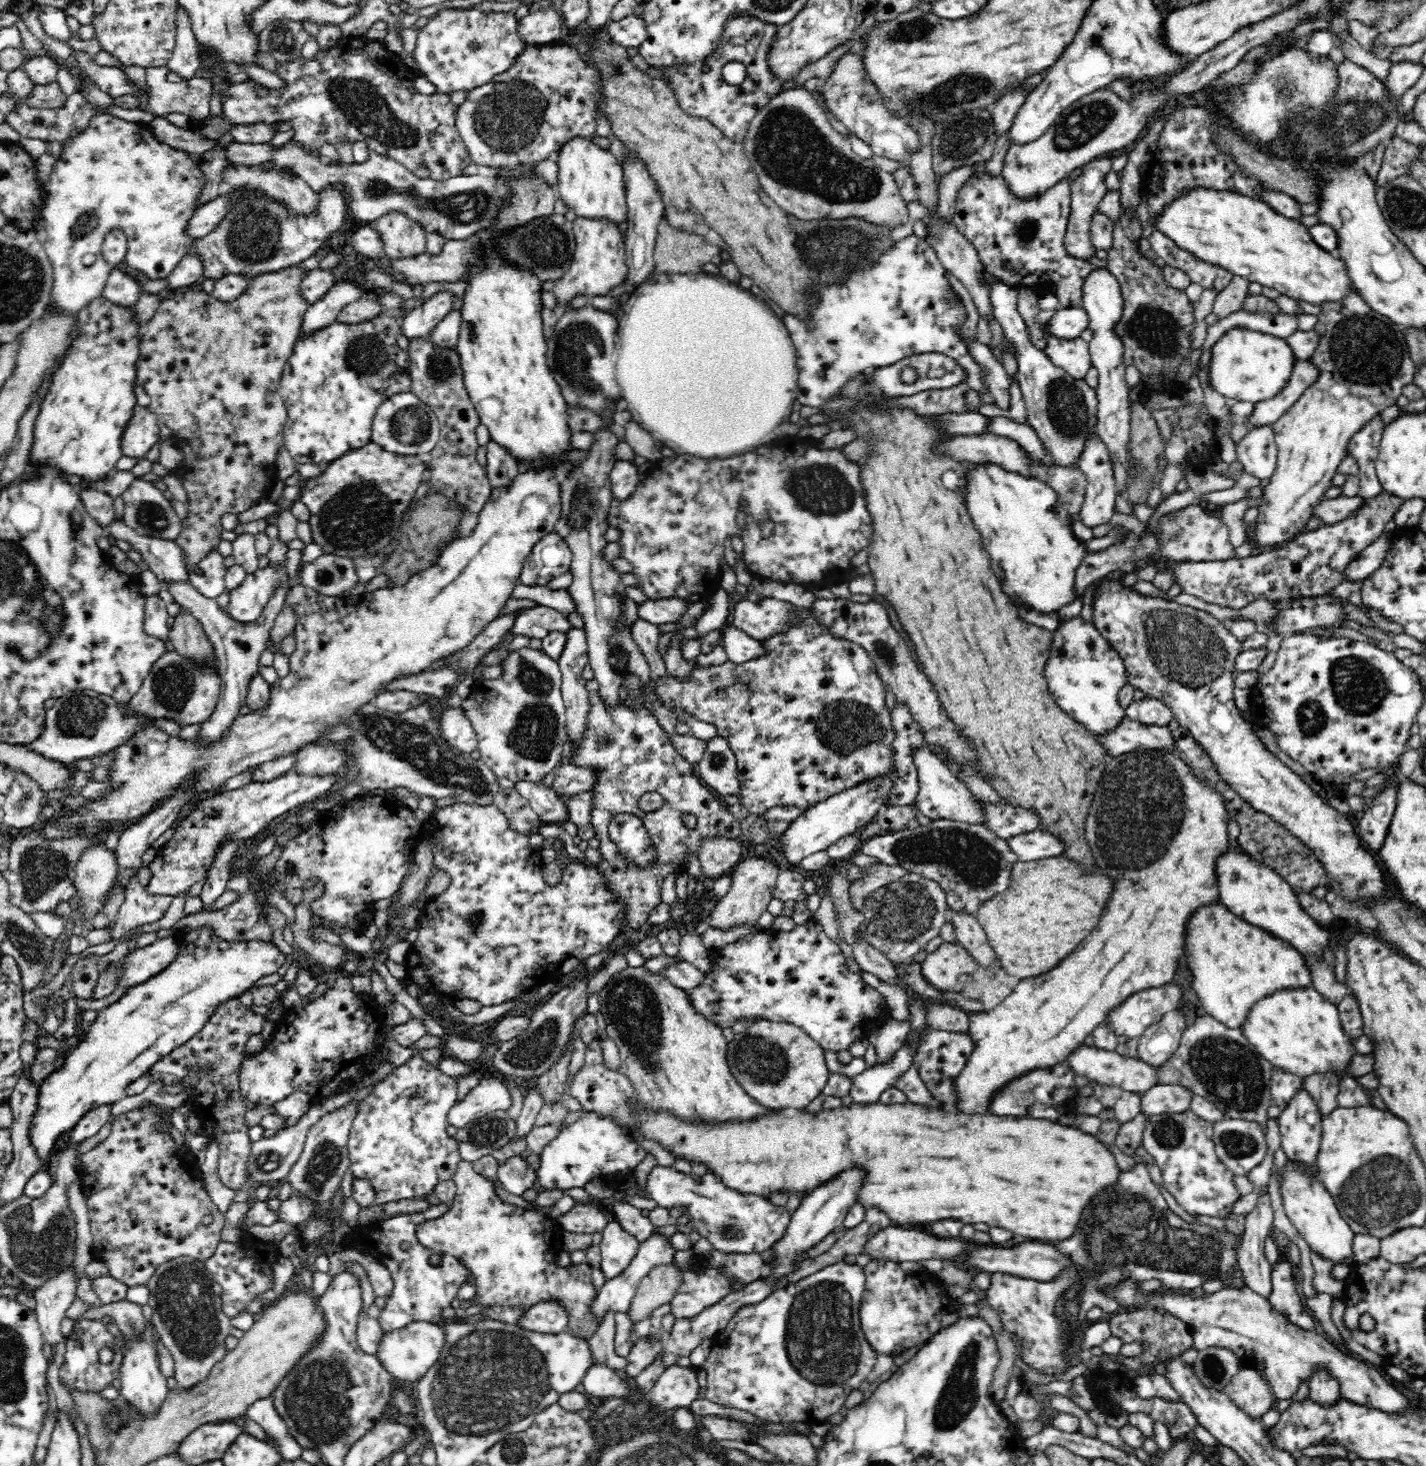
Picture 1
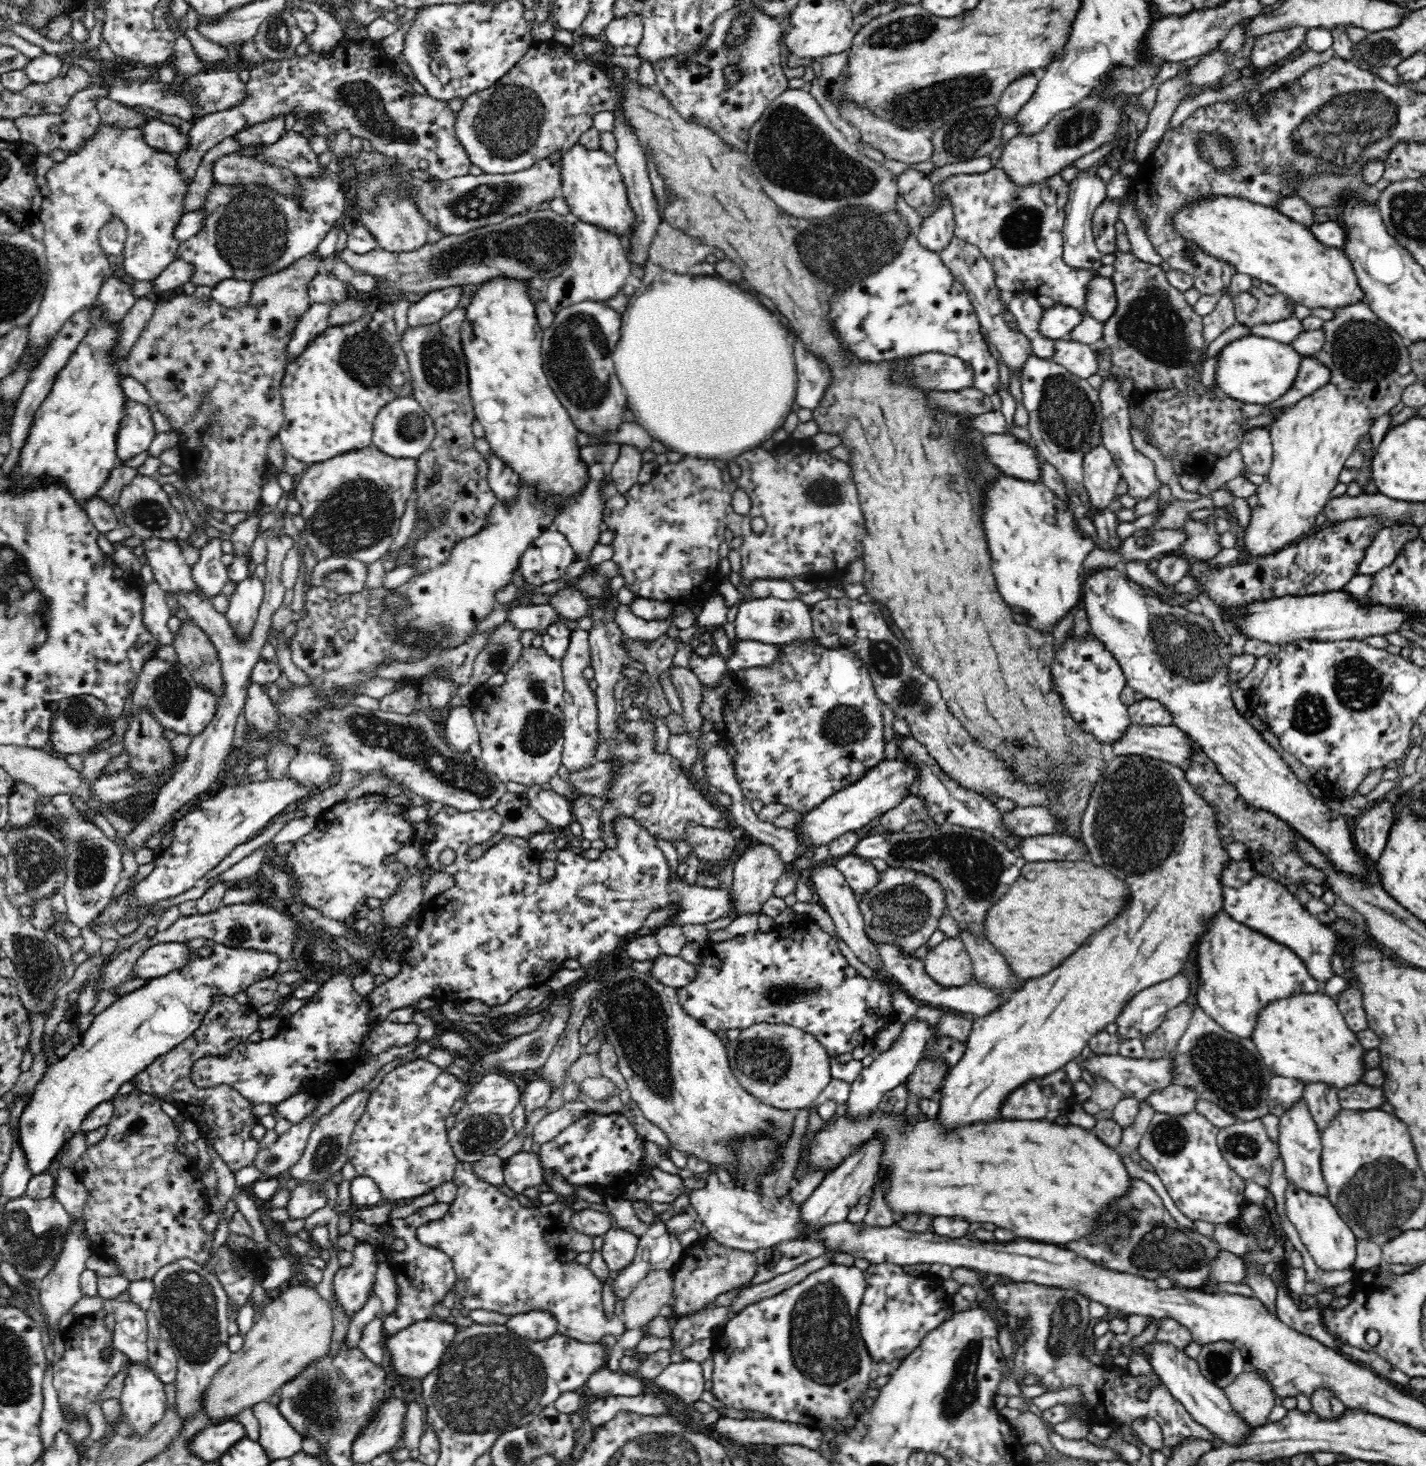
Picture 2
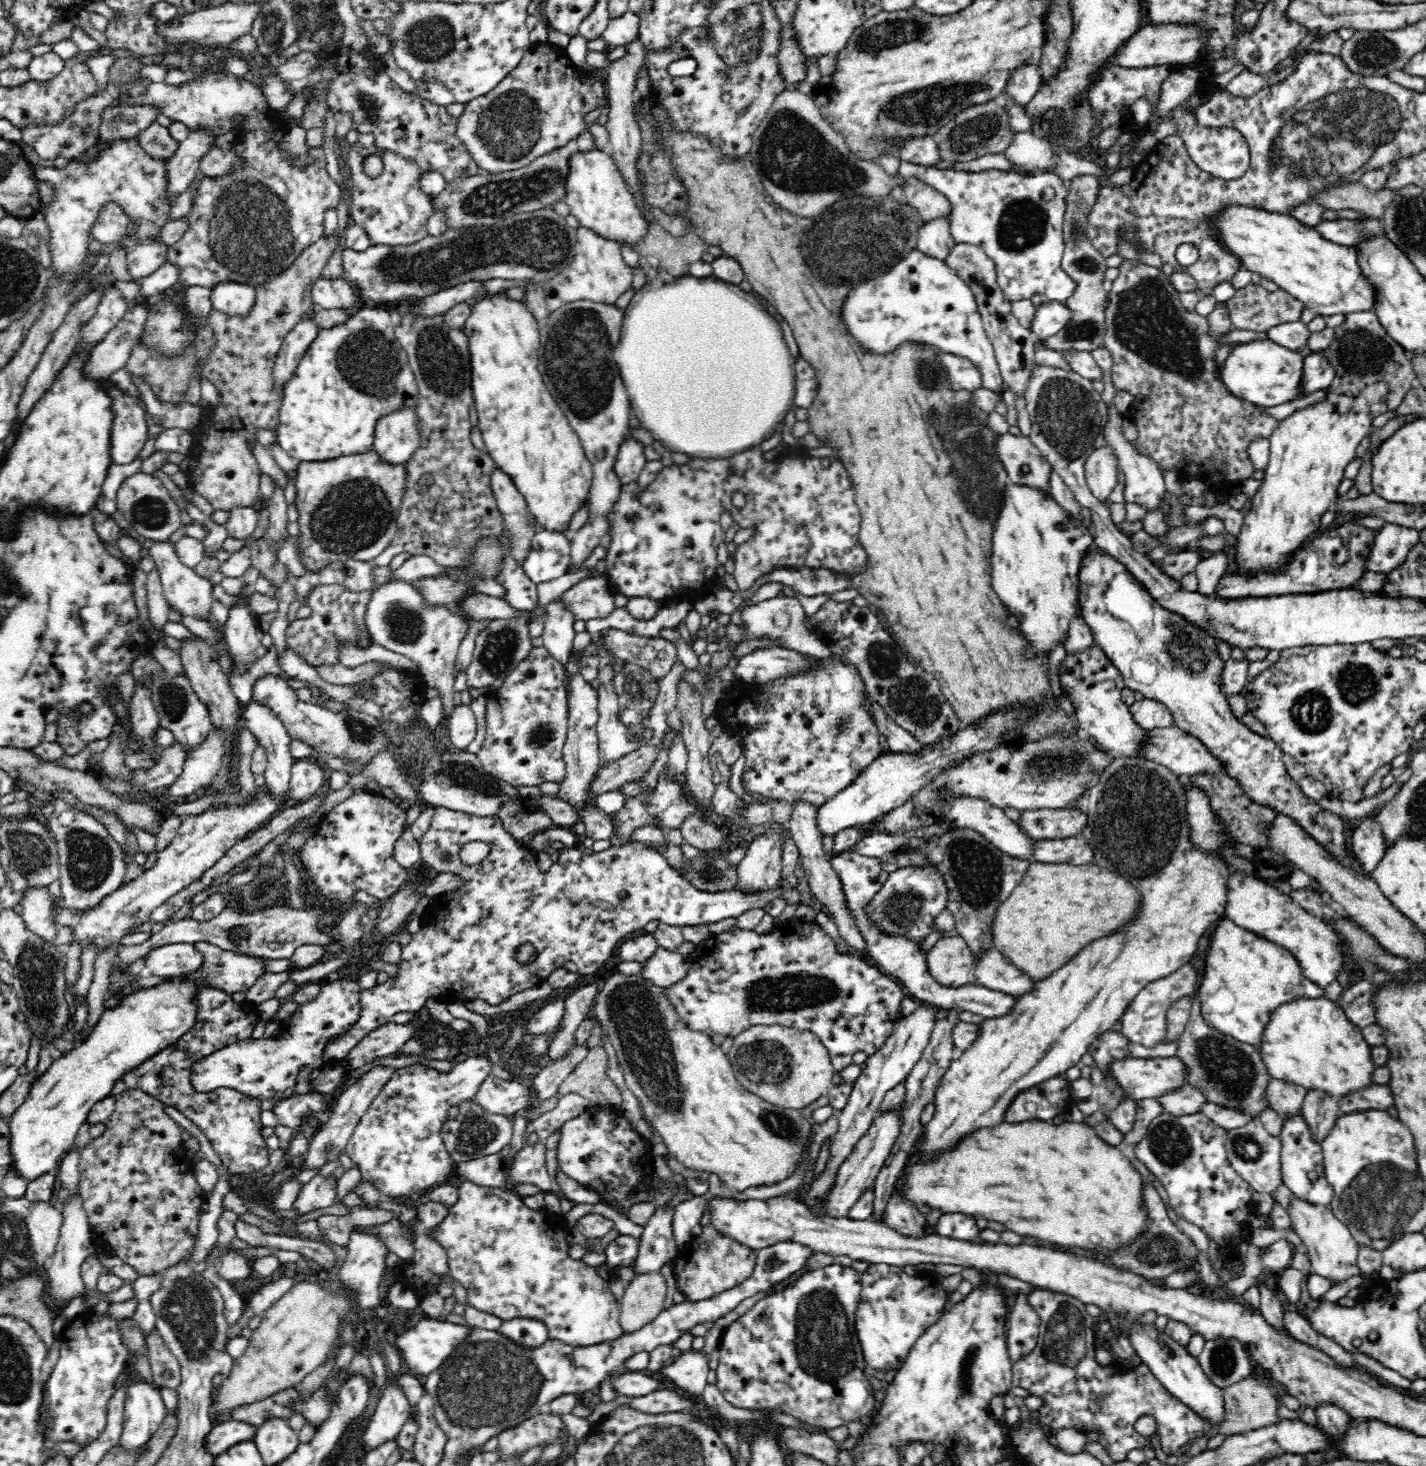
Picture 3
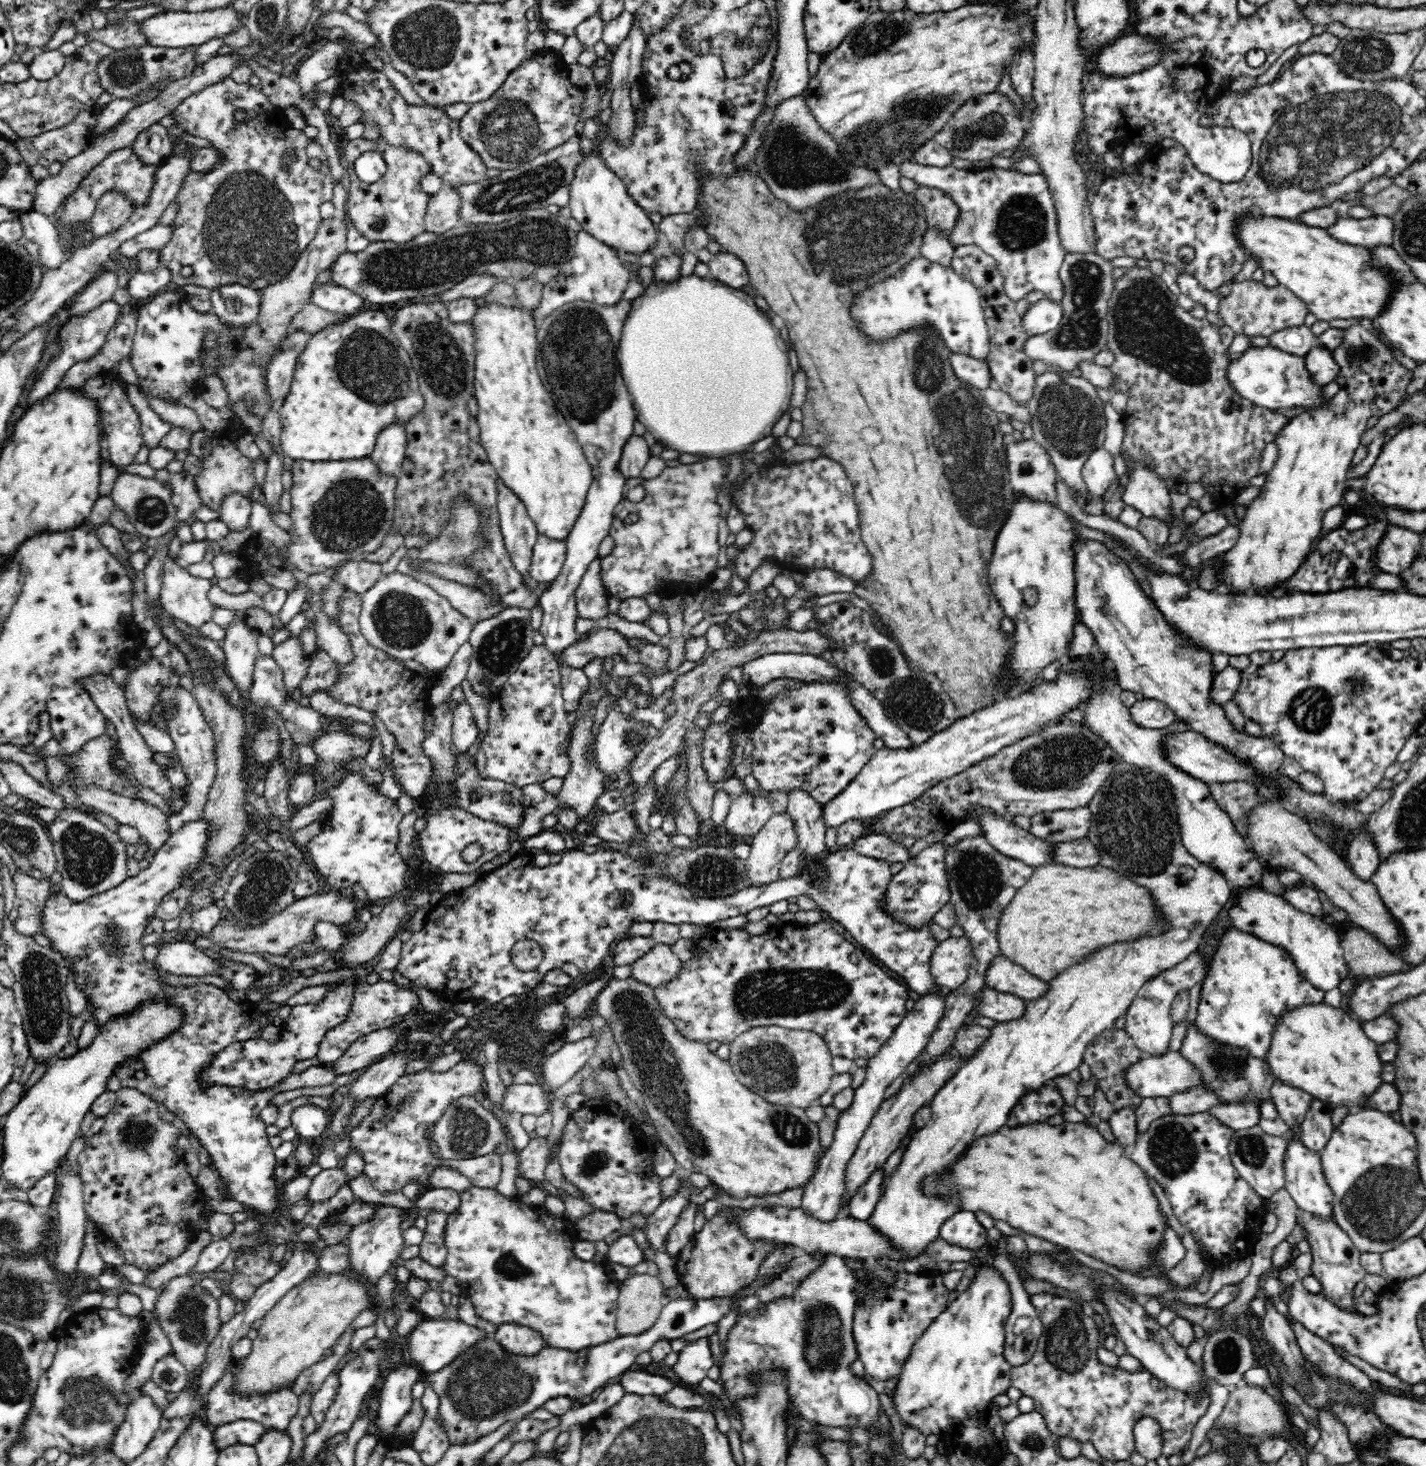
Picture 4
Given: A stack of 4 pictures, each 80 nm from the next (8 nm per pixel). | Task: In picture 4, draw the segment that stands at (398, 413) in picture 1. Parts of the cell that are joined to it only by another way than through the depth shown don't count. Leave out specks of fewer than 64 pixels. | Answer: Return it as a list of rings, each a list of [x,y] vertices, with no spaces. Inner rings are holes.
[[[396,420],[382,428],[371,455],[385,474],[399,474],[409,446],[407,422]]]

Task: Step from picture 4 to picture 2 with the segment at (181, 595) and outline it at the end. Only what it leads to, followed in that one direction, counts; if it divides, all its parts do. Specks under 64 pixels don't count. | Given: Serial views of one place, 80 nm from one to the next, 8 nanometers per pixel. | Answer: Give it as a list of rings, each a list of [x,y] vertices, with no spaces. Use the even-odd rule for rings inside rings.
[[[143,538],[142,548],[144,548],[144,554],[148,559],[148,564],[153,570],[153,576],[156,583],[162,588],[164,592],[168,594],[175,594],[176,591],[198,591],[202,593],[199,588],[194,584],[191,577],[191,566],[188,565],[183,551],[178,544],[178,540],[163,540],[161,538]]]

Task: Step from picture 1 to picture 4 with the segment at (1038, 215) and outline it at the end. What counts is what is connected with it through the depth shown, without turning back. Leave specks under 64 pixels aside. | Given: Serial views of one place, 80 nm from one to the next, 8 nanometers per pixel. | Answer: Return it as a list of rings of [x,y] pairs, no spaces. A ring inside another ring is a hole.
[[[904,161],[899,165],[901,176],[914,180],[920,186],[929,186],[945,192],[956,204],[957,219],[951,228],[949,237],[954,245],[978,245],[989,254],[997,264],[1002,275],[1003,289],[1006,296],[1018,302],[1030,292],[1042,292],[1045,298],[1060,303],[1064,298],[1064,281],[1060,278],[1060,267],[1065,257],[1066,249],[1060,237],[1059,208],[1055,194],[1052,193],[1048,177],[1044,173],[1022,173],[1014,168],[975,168],[957,169],[952,165],[946,167],[926,166]]]

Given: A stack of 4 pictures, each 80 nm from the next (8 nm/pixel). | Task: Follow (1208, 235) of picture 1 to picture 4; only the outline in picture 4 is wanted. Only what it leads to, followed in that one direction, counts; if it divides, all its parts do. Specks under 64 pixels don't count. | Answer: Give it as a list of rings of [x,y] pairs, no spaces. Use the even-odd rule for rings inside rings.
[[[1240,214],[1233,222],[1237,244],[1279,284],[1295,294],[1318,319],[1378,318],[1391,290],[1391,281],[1369,268],[1369,249],[1338,242],[1326,229],[1300,221],[1254,214]]]

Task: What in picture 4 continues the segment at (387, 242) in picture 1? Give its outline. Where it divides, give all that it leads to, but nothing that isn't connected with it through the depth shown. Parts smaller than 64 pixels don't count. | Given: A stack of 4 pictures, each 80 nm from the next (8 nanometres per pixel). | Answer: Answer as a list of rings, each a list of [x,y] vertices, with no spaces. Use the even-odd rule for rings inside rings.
[[[358,138],[347,142],[342,149],[346,158],[343,164],[346,172],[347,199],[346,216],[351,224],[371,243],[410,242],[416,236],[426,232],[425,218],[428,213],[431,196],[420,188],[423,176],[432,170],[430,165],[419,155],[397,146],[385,144],[381,138],[366,140]],[[364,152],[380,152],[386,161],[387,170],[376,182],[367,183],[357,178],[353,164]]]

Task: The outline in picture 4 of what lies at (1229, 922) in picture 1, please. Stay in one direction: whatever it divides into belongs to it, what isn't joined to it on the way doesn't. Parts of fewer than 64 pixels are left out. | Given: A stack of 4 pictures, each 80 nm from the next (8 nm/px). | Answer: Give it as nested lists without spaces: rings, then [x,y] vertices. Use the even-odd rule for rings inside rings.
[[[1228,926],[1201,982],[1196,1025],[1203,1034],[1265,1058],[1276,1019],[1286,1009],[1323,1001],[1325,992],[1304,978],[1286,950]]]

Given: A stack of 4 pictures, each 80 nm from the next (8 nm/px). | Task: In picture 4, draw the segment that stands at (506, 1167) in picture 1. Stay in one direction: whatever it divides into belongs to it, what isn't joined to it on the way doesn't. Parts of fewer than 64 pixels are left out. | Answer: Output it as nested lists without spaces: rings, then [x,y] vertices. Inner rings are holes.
[[[536,1137],[523,1148],[518,1150],[518,1177],[530,1180],[540,1186],[544,1182],[550,1148],[545,1138]]]

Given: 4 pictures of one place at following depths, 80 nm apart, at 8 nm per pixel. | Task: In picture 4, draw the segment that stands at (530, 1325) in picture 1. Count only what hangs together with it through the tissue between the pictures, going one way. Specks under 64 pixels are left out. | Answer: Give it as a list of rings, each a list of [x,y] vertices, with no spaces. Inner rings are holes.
[[[516,1322],[501,1324],[495,1335],[496,1339],[512,1353],[533,1355],[545,1345],[540,1329]]]

